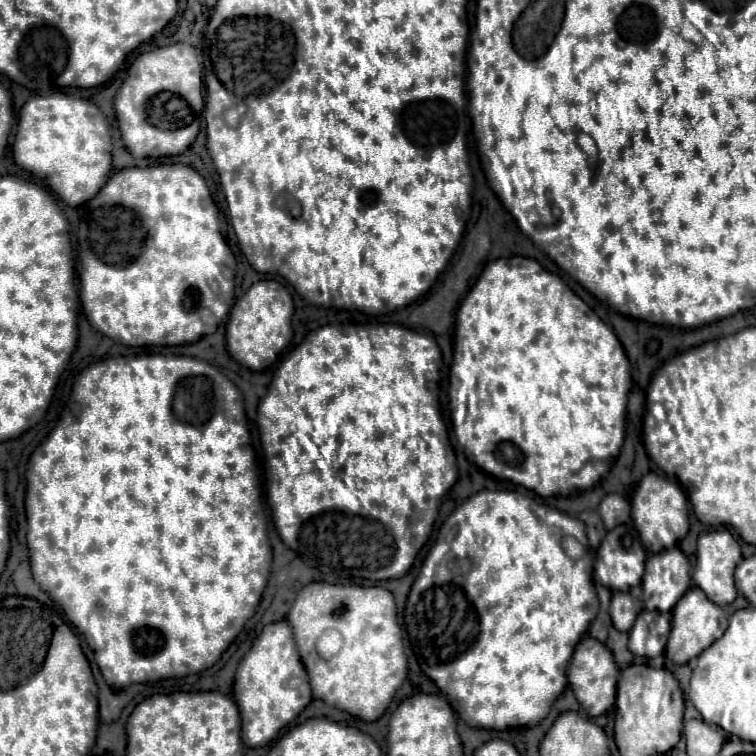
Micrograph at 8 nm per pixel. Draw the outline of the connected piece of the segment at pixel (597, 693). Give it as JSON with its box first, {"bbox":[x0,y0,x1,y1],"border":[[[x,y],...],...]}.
{"bbox":[567,637,619,717],"border":[[[585,637],[581,639],[581,643],[577,645],[573,659],[569,663],[567,669],[567,679],[571,683],[571,689],[577,697],[577,701],[581,703],[581,707],[591,715],[591,717],[599,717],[601,713],[605,713],[607,709],[611,709],[615,705],[615,683],[617,683],[617,675],[619,675],[619,667],[613,661],[611,651],[597,639],[593,637]]]}

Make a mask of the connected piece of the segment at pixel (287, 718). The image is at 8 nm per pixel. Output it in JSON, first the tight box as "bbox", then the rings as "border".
{"bbox":[233,621,311,747],"border":[[[287,621],[265,625],[249,653],[245,653],[237,667],[233,699],[241,713],[241,739],[247,747],[263,747],[271,743],[279,731],[297,719],[297,715],[311,703],[307,671]]]}

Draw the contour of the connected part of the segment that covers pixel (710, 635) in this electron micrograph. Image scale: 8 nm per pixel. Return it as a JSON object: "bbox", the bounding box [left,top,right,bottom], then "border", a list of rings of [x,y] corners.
{"bbox":[665,587,729,665],"border":[[[697,587],[689,589],[685,593],[685,597],[681,597],[681,601],[677,601],[677,605],[673,609],[671,635],[669,635],[665,655],[673,663],[679,663],[679,665],[689,663],[701,651],[705,651],[713,641],[717,641],[721,637],[721,633],[725,633],[727,625],[729,625],[727,615],[719,605],[713,605],[713,601],[709,601],[709,597],[705,597],[705,593],[701,593],[701,589],[697,589]]]}

